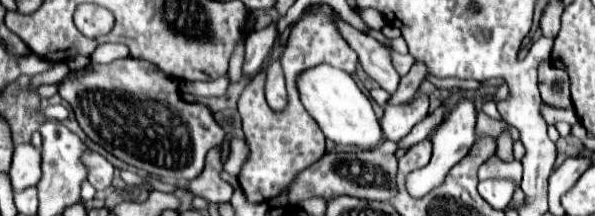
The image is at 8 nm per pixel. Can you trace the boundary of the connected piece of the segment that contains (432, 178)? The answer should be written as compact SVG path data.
M462 99L462 101L450 111L448 119L442 121L442 125L438 127L436 135L432 137L434 153L432 153L430 163L428 163L426 167L422 167L422 169L418 169L418 171L412 171L412 173L408 175L406 187L408 187L408 193L410 193L412 197L422 197L422 195L430 193L432 189L436 189L436 187L440 187L440 185L444 183L448 171L450 171L456 163L460 163L460 161L468 155L470 147L474 145L474 141L476 141L476 137L474 137L474 125L476 125L476 109L474 109L472 101Z

